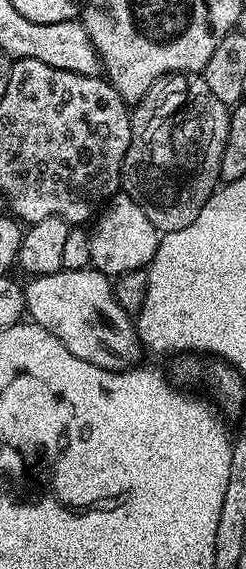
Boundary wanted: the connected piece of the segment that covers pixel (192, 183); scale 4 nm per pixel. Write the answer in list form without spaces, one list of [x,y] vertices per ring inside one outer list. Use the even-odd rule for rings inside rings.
[[[203,92],[186,114],[186,134],[178,134],[176,152],[134,154],[131,146],[122,161],[121,193],[136,199],[144,208],[144,216],[152,220],[163,235],[182,229],[194,220],[220,182],[218,169],[222,163],[224,144],[228,140],[230,110],[227,103]]]

